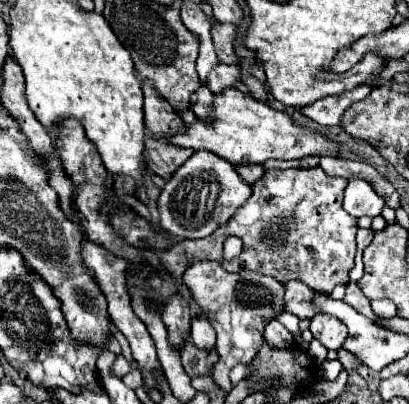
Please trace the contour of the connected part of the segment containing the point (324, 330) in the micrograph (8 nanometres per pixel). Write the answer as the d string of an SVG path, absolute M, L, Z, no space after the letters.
M318 313L310 321L310 331L314 339L318 339L326 349L334 349L334 351L338 351L348 337L346 325L340 319L334 319L332 315L326 313Z

